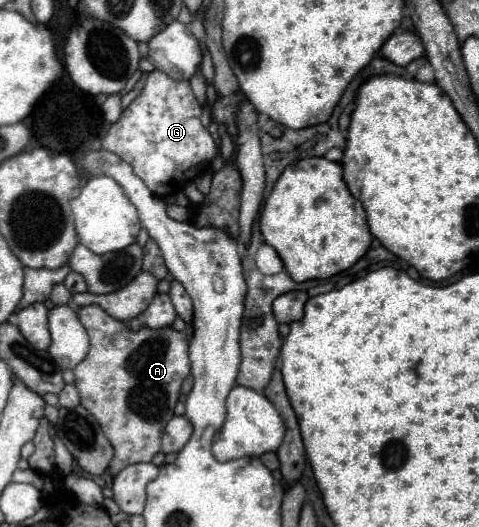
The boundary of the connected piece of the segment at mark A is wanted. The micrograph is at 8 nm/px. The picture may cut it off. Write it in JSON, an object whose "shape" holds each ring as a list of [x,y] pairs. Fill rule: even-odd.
{"shape":[[[84,306],[78,310],[82,326],[90,336],[90,352],[88,356],[74,368],[76,382],[74,386],[80,392],[82,406],[96,418],[102,426],[102,432],[114,446],[114,458],[110,462],[110,472],[116,476],[122,468],[136,462],[152,462],[154,454],[160,452],[160,438],[166,422],[174,416],[174,406],[180,396],[180,384],[190,374],[188,360],[188,334],[178,332],[172,326],[166,328],[148,328],[130,330],[126,324],[114,320],[98,306]]]}

